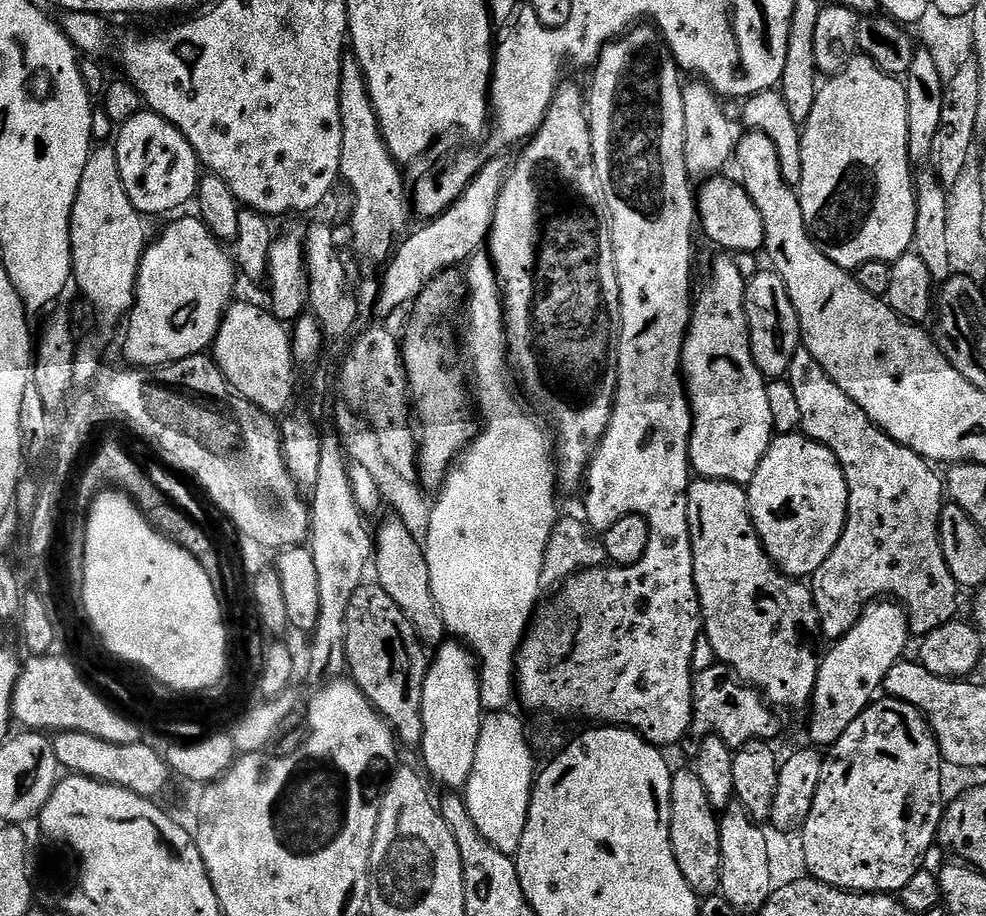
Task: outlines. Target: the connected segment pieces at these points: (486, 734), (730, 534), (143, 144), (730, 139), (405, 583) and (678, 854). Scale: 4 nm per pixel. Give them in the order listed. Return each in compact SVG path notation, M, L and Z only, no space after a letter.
M512 710L487 713L480 721L478 750L474 754L474 766L470 770L468 783L462 789L470 818L478 828L478 834L498 850L515 854L520 845L522 834L526 830L528 811L532 801L532 786L538 775L538 764L532 757L532 748L528 745L528 736L524 733L524 724L512 713Z
M696 478L689 483L687 497L688 529L690 530L690 542L694 550L694 582L696 583L698 598L700 599L702 632L706 637L706 644L708 640L709 646L712 647L713 654L716 655L713 657L715 657L719 663L727 664L743 683L755 688L769 705L775 706L777 709L807 709L812 698L812 691L816 688L816 679L818 678L818 670L820 669L821 657L818 655L818 652L816 656L816 639L819 641L822 636L818 610L814 606L811 587L809 587L803 579L787 576L787 574L780 571L775 562L768 557L766 550L762 546L762 542L758 538L754 522L750 518L747 491L745 491L741 485L731 484L725 480L705 480L703 478Z
M147 110L140 112L130 122L119 125L114 136L114 147L118 158L118 174L122 174L122 186L126 186L126 194L130 202L145 217L160 216L163 212L172 212L180 208L196 195L196 186L202 175L202 165L196 157L196 151L186 142L186 138L166 118L156 112Z
M690 82L684 84L682 94L682 111L686 114L684 153L689 177L703 182L709 177L723 173L725 171L723 168L733 163L738 143L738 131L736 132L735 122L724 113L724 108L720 105L723 103L716 93L703 82L692 83L696 84L690 84Z
M388 514L388 517L380 524L380 529L374 532L374 572L382 590L398 602L398 610L410 618L417 635L421 641L428 646L439 646L445 643L446 629L440 612L436 608L436 603L432 597L432 587L430 586L430 566L424 557L423 547L414 542L414 537L406 526L395 514Z
M677 767L672 773L670 838L678 870L682 870L682 878L686 878L690 890L694 890L700 898L717 895L720 891L720 818L717 809L712 808L710 801L706 799L706 789L702 787L702 782L698 782L698 774L691 767Z

